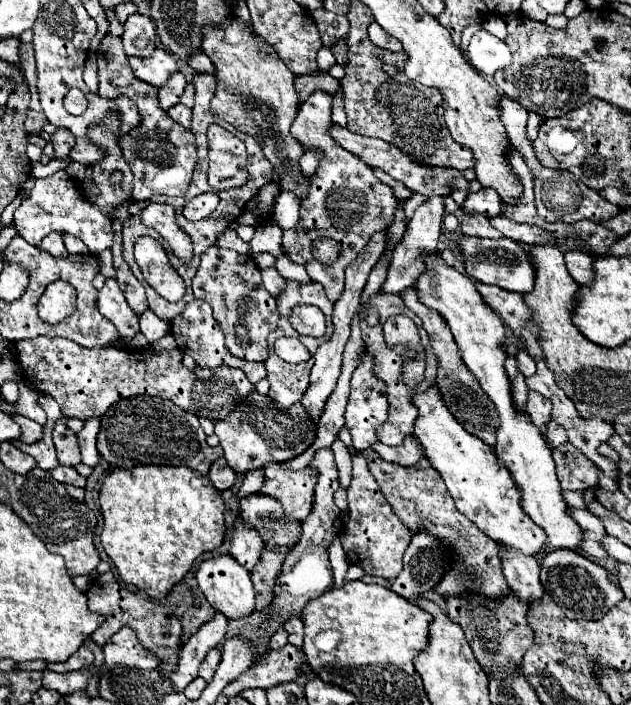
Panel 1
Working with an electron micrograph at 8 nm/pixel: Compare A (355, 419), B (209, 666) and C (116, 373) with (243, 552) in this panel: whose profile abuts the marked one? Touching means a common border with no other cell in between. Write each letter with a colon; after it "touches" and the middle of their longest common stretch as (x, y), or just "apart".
A: apart
B: apart
C: apart

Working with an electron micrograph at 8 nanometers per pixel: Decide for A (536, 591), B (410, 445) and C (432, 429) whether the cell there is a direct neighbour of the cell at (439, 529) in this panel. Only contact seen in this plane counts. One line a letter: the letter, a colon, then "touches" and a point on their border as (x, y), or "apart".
A: touches (501, 566)
B: touches (394, 462)
C: touches (454, 502)

